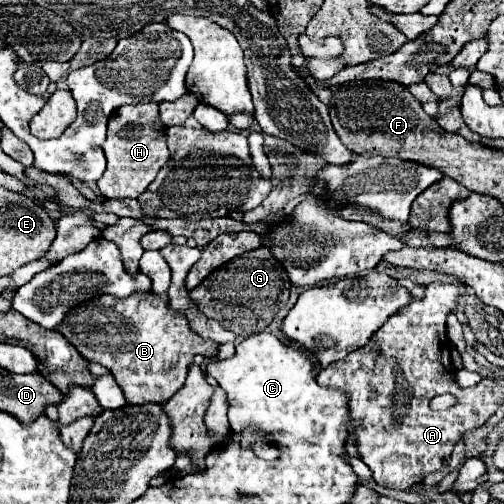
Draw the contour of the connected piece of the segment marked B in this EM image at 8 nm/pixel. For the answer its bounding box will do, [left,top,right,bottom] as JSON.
[56,292,220,404]

